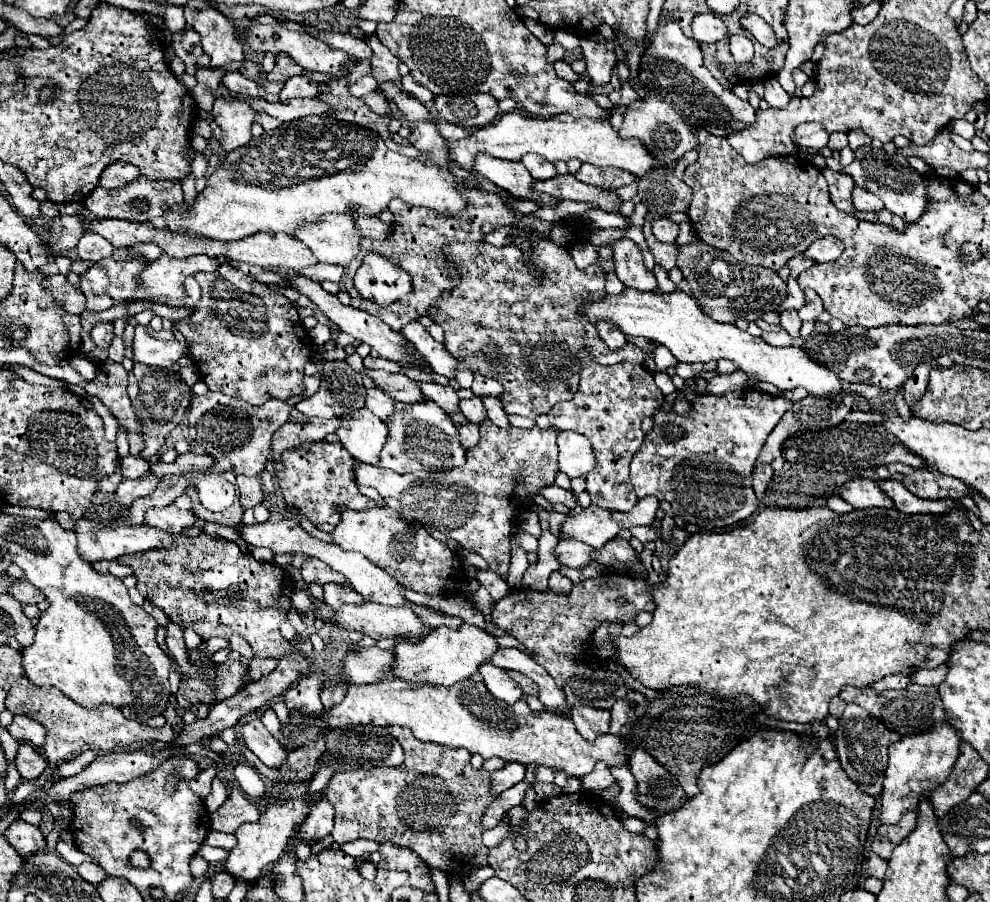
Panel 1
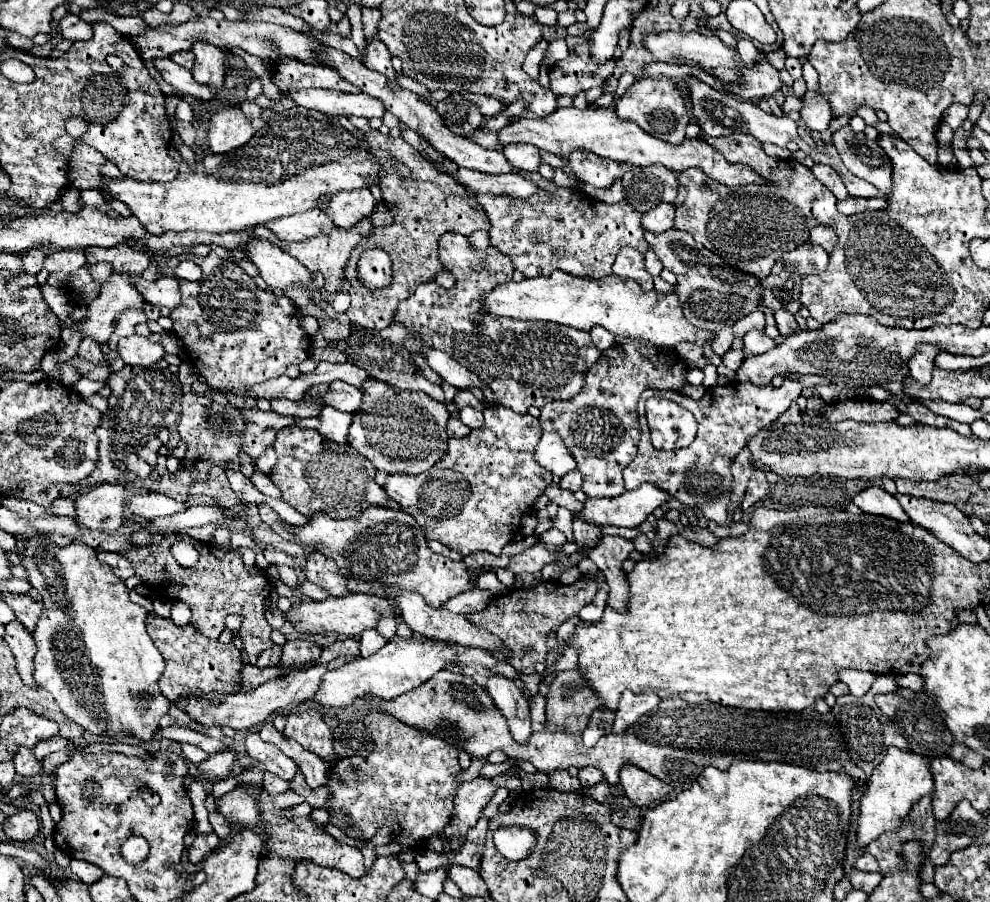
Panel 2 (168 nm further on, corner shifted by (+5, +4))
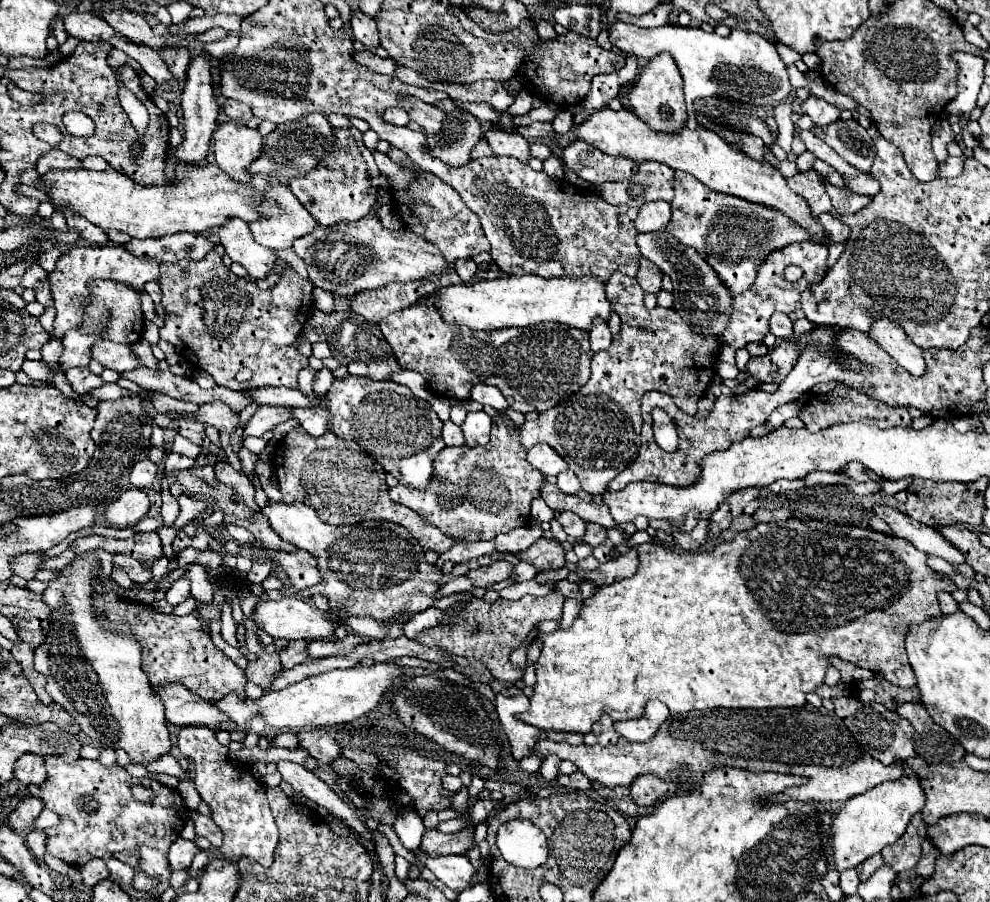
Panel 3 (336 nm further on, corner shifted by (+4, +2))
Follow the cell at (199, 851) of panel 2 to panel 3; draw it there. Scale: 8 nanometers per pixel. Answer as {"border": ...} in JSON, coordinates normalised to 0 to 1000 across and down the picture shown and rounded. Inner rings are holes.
{"border":[[[178,930],[174,937],[172,937],[172,963],[178,966],[178,963],[192,963],[194,959],[194,952],[196,948],[200,946],[202,941],[194,935],[194,932],[188,932],[188,930]]]}

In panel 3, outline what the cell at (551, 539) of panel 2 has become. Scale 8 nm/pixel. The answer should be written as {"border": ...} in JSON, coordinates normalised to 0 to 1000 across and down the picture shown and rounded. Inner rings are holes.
{"border":[[[594,580],[594,584],[592,584],[592,593],[590,593],[588,598],[574,595],[573,600],[576,602],[594,602],[594,604],[602,606],[602,604],[606,604],[610,598],[612,598],[612,586],[600,582],[600,580]]]}

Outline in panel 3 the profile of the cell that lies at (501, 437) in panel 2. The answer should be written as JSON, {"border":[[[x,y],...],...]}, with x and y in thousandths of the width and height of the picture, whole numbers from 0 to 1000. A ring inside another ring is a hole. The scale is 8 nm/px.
{"border":[[[507,460],[503,462],[503,471],[497,473],[497,480],[501,484],[489,496],[449,496],[438,510],[438,531],[432,542],[418,544],[400,538],[392,544],[394,553],[418,564],[446,591],[465,600],[495,600],[503,591],[515,591],[521,584],[534,582],[535,558],[545,551],[549,529],[531,511],[531,500],[525,493],[523,480],[513,480]]]}

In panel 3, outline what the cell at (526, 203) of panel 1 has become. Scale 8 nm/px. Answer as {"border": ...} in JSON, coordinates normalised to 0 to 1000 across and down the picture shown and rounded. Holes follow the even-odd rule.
{"border":[[[557,171],[555,175],[548,178],[548,190],[559,198],[570,198],[570,190],[567,184],[567,178],[559,171]]]}

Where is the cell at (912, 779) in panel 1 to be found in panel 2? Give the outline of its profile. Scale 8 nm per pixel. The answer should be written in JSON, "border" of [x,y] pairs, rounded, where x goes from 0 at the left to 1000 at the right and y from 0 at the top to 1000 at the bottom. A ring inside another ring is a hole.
{"border":[[[898,828],[894,841],[882,855],[880,868],[870,884],[868,919],[866,919],[868,939],[876,939],[882,930],[886,930],[894,921],[906,921],[912,906],[918,901],[920,892],[938,879],[942,879],[942,859],[938,853],[938,839]]]}

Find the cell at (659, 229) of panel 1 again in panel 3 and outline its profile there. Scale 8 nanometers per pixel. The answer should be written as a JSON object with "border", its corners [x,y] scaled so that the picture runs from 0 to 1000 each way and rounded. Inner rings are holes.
{"border":[[[659,223],[659,225],[651,225],[644,232],[644,241],[640,245],[640,252],[646,258],[669,256],[669,254],[673,254],[675,245],[677,245],[677,225],[673,225],[673,223]]]}

